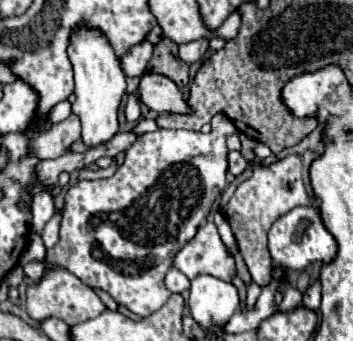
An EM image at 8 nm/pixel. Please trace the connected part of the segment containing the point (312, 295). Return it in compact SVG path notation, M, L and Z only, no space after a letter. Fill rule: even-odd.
M316 279L310 287L308 287L308 291L304 293L304 305L308 307L308 309L318 309L316 305L320 303L320 281Z

